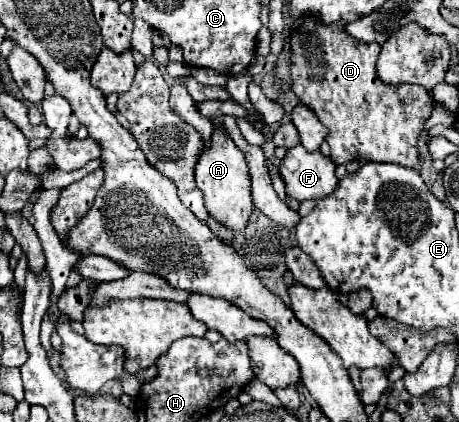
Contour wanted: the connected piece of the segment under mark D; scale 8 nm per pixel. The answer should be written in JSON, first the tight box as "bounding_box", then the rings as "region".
{"bounding_box":[288,23,434,167],"region":[[[346,23],[334,25],[302,25],[292,39],[288,39],[294,53],[292,63],[292,91],[308,105],[322,125],[326,125],[326,141],[330,145],[330,157],[336,165],[346,165],[352,159],[366,159],[374,163],[396,163],[402,167],[416,167],[420,163],[418,137],[424,131],[424,123],[430,117],[434,105],[430,91],[420,85],[382,85],[376,75],[376,59],[380,47],[376,43],[364,45],[346,37]]]}

